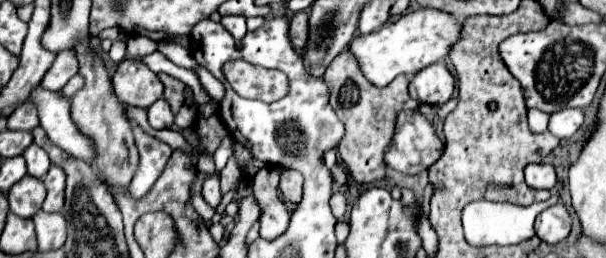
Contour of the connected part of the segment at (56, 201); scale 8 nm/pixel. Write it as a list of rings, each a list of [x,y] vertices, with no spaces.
[[[51,165],[47,175],[43,177],[47,187],[47,199],[43,203],[43,211],[61,211],[63,209],[63,191],[65,191],[65,171],[57,165]]]

